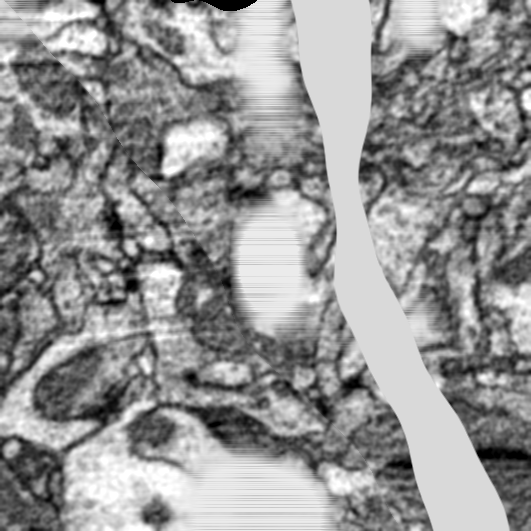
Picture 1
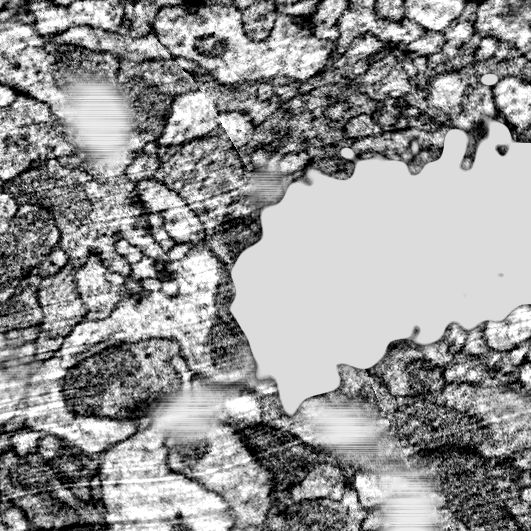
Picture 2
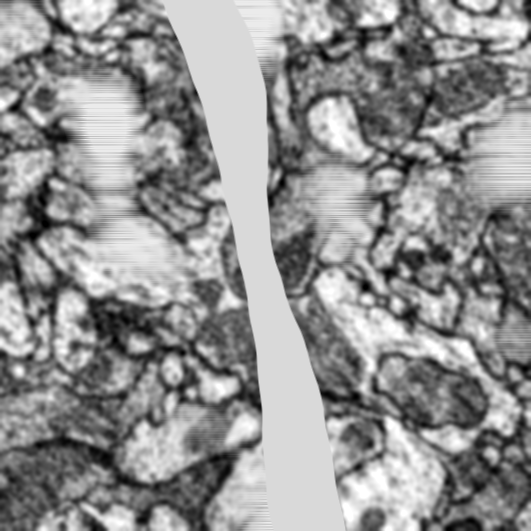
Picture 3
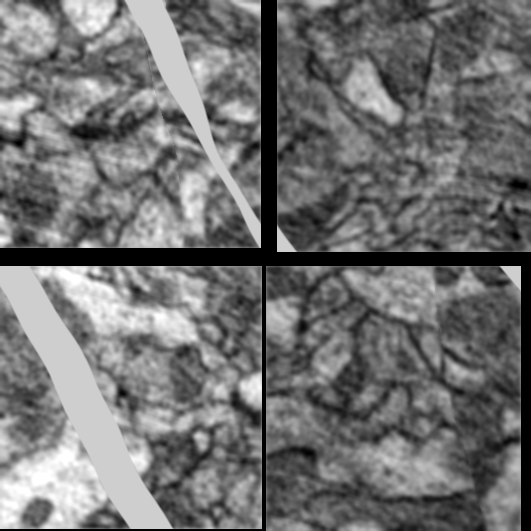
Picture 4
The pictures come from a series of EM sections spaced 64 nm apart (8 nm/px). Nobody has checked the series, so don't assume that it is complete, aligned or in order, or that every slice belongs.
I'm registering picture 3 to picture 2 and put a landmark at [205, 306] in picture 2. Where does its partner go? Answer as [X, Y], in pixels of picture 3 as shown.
[337, 318]

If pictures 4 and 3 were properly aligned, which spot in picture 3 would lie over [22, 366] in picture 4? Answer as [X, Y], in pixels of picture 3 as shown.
[332, 370]

